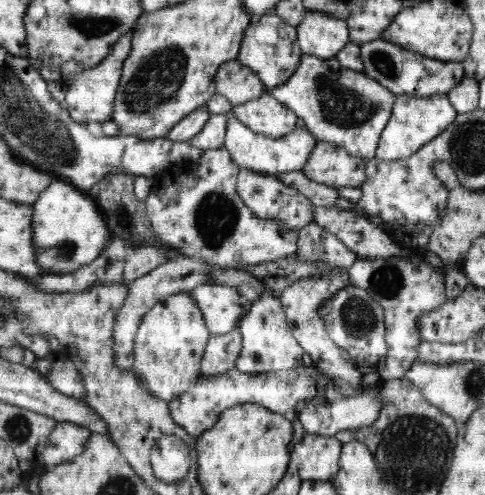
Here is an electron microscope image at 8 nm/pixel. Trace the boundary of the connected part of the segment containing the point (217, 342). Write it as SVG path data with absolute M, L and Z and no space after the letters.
M240 326L223 336L211 336L202 356L201 374L218 376L236 366L243 339Z

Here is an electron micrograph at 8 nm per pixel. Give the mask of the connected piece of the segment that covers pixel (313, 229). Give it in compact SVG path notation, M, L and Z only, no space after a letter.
M315 222L306 224L298 233L295 255L300 263L312 263L314 260L317 260L317 262L320 263L328 263L330 267L349 268L358 258L356 254L344 246L344 243L341 240L338 240L332 233L322 229L321 226L318 226Z

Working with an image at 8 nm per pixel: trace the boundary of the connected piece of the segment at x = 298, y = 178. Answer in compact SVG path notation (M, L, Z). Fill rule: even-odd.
M303 171L276 173L275 177L282 180L284 184L289 184L294 190L301 192L317 207L334 207L335 202L341 198L336 188L310 180L303 175Z

